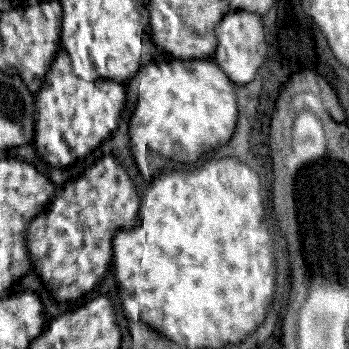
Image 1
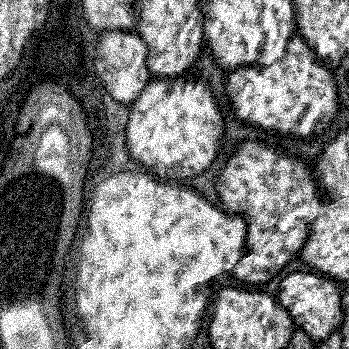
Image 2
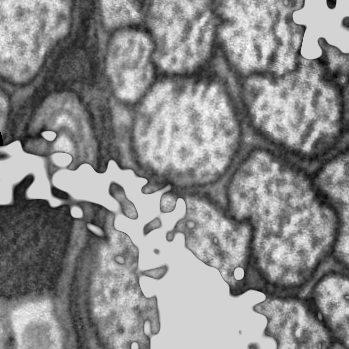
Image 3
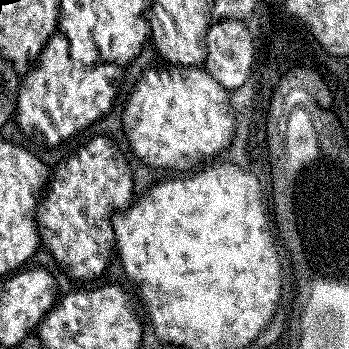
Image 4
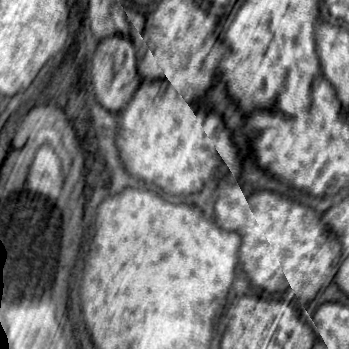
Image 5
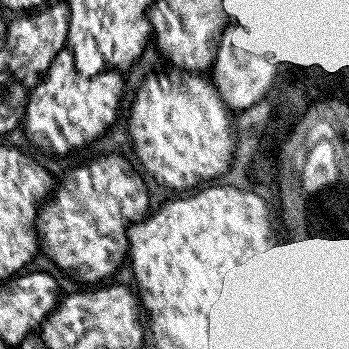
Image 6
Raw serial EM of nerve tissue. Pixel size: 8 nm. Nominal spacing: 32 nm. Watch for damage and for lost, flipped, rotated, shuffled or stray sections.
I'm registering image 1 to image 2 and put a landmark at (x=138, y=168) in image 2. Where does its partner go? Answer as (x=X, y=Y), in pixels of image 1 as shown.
(x=217, y=153)

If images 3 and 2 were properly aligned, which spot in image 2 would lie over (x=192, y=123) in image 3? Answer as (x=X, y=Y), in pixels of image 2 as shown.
(x=180, y=121)

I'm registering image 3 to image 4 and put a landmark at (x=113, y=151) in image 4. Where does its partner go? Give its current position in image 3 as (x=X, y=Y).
(x=246, y=166)

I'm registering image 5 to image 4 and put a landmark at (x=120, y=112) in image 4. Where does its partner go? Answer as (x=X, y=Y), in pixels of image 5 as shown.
(x=245, y=166)

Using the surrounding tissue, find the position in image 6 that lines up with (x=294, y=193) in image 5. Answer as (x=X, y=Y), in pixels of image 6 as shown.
(x=84, y=154)

